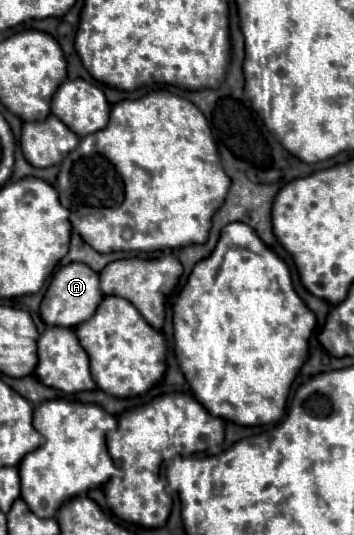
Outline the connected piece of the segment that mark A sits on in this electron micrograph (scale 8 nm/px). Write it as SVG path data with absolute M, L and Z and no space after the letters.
M69 263L65 267L61 267L49 287L47 287L47 293L41 301L41 319L53 327L77 327L79 323L83 323L85 319L89 319L93 315L93 311L99 307L103 299L103 293L99 289L99 275L87 267L85 263Z

